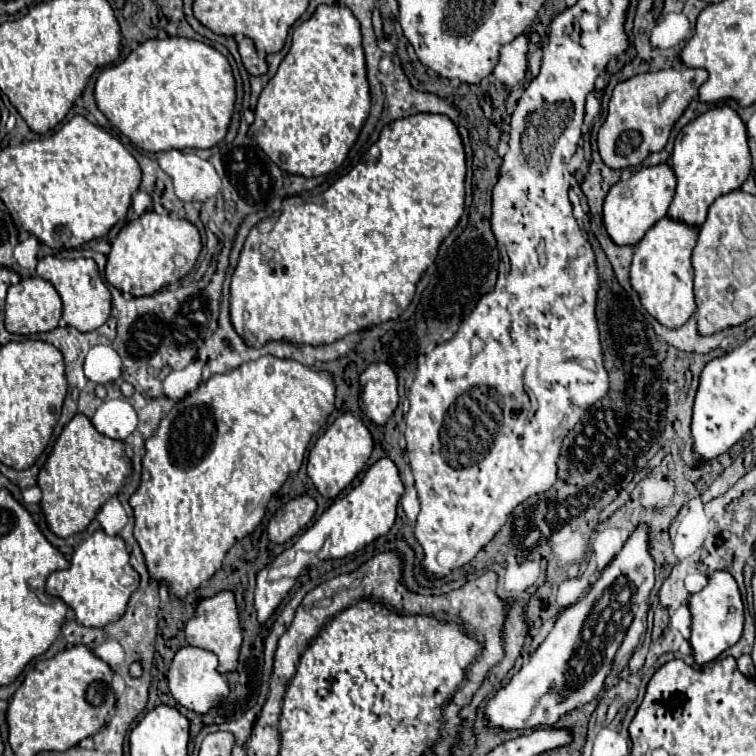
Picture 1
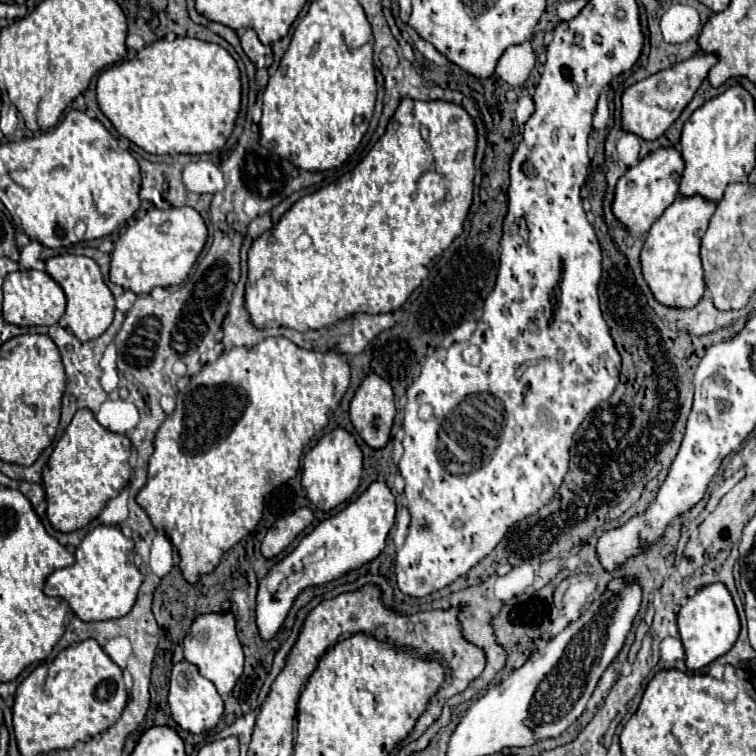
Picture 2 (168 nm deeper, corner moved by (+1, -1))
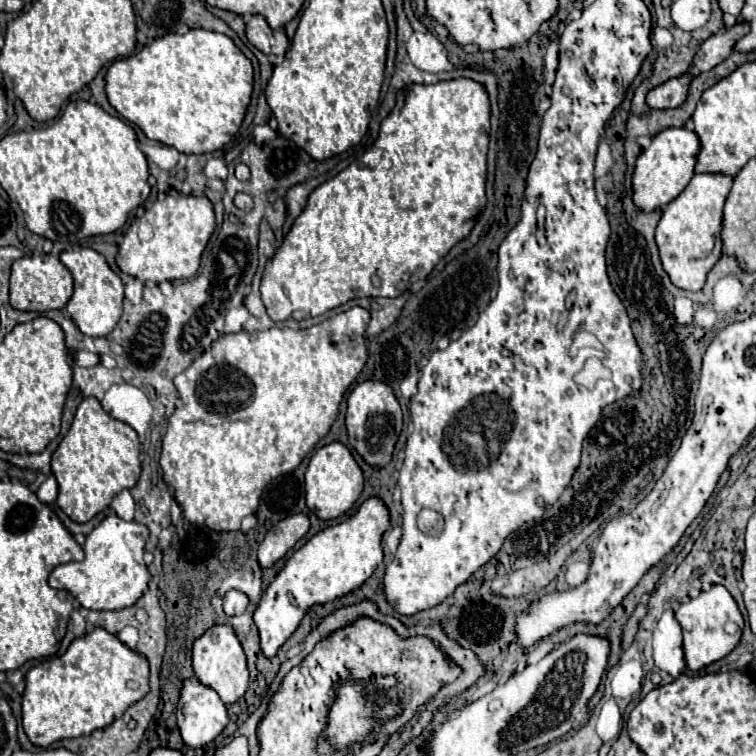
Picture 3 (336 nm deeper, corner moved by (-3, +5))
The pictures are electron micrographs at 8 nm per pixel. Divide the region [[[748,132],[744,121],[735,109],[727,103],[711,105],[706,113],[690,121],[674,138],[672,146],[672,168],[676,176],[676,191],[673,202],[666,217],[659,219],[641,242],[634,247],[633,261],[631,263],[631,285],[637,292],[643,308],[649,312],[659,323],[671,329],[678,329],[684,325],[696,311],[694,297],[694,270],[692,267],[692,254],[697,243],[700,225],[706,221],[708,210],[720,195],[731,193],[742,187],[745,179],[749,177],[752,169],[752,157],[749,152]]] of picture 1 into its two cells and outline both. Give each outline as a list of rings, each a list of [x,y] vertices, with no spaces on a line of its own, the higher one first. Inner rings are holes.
[[[727,103],[711,105],[706,113],[690,121],[674,138],[672,146],[672,168],[676,176],[676,191],[673,202],[667,212],[667,216],[678,219],[700,228],[706,221],[708,210],[720,195],[731,193],[742,187],[745,179],[749,177],[752,169],[752,157],[749,152],[748,132],[744,121],[735,109],[731,109]]]
[[[666,216],[659,219],[634,247],[630,284],[643,308],[659,323],[671,329],[684,325],[696,311],[692,254],[698,235],[699,228],[694,225]]]

